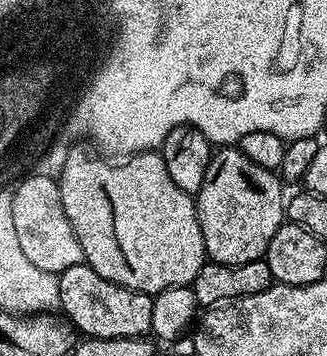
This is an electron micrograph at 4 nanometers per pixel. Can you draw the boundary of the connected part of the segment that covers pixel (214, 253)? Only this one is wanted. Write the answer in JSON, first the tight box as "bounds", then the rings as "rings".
{"bounds":[196,146,284,264],"rings":[[[236,146],[219,147],[211,155],[196,203],[206,255],[213,263],[243,264],[265,257],[272,234],[284,222],[282,187],[283,181],[271,169],[256,166]]]}

